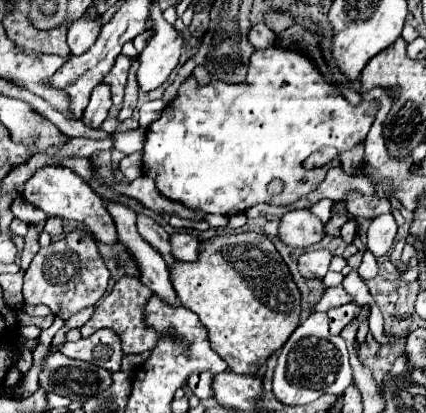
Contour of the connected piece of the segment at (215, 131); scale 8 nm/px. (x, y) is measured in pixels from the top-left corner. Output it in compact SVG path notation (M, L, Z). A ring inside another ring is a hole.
M275 43L273 47L261 51L257 49L251 55L245 83L225 83L211 75L207 85L197 85L195 75L189 75L181 83L177 97L147 129L147 141L143 147L143 171L155 179L157 189L165 197L191 209L203 209L205 213L221 213L231 217L245 213L257 203L285 207L313 193L325 179L327 171L341 165L337 157L319 169L307 171L303 169L303 161L321 147L335 147L339 153L343 153L363 143L377 115L377 107L377 101L361 101L359 105L351 105L343 95L337 93L335 85L323 79L323 73L305 51L299 47L283 47ZM271 179L283 179L285 183L283 193L277 197L267 193L267 183Z

